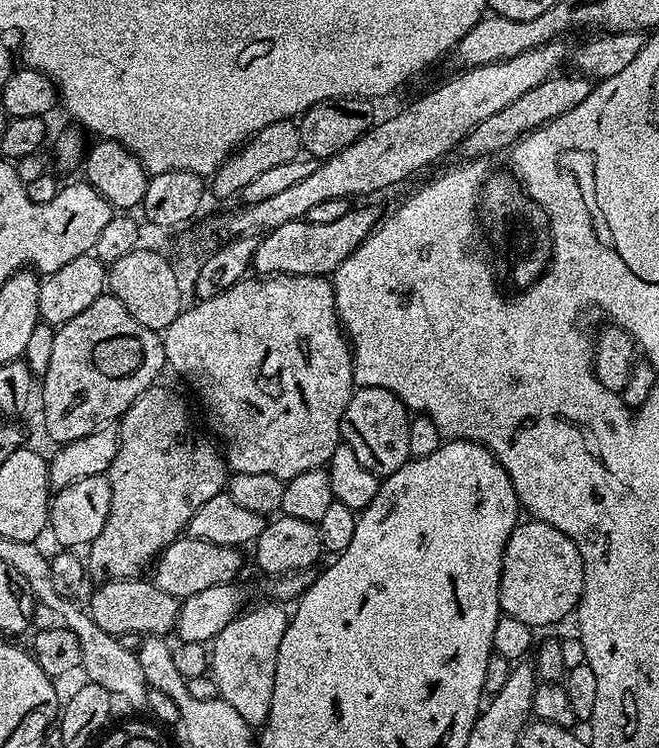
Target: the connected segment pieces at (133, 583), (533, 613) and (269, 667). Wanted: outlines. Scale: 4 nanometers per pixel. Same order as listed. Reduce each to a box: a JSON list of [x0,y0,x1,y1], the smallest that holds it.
[[86,578,181,638],[500,518,584,630],[210,603,290,726]]

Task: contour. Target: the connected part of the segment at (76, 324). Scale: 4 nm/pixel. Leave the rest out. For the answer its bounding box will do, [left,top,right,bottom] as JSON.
[38,294,165,445]

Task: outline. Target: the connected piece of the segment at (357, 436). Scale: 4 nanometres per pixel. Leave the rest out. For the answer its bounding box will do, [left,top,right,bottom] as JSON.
[340,386,410,477]

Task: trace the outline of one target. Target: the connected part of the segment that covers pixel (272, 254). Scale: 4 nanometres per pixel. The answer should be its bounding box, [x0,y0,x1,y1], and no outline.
[253,207,378,276]

